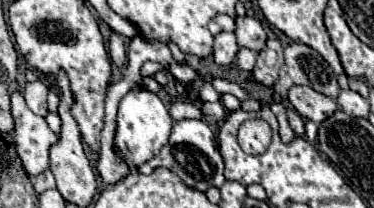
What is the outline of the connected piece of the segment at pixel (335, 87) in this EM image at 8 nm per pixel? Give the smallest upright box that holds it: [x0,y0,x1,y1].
[274,43,340,99]

